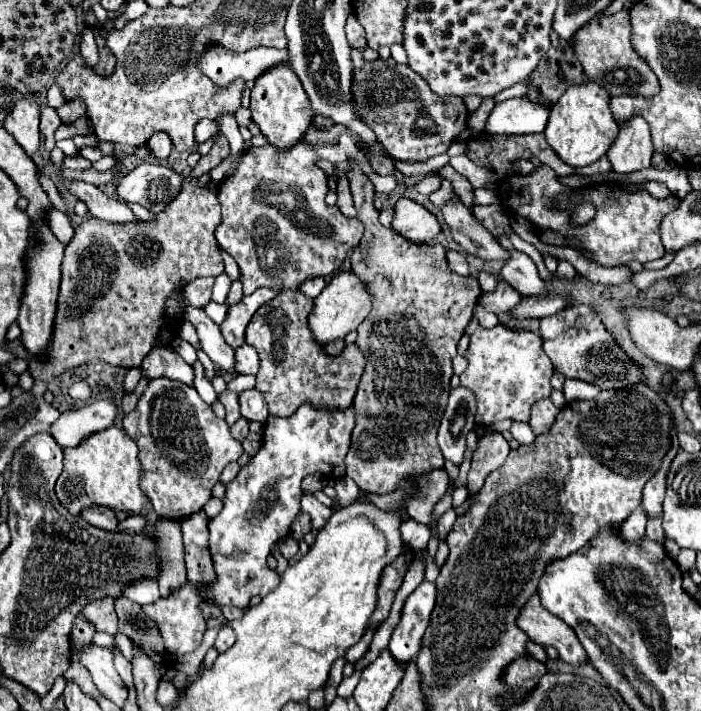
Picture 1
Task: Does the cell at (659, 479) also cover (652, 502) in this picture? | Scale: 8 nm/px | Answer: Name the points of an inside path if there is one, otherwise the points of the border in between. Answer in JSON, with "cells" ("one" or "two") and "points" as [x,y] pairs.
{"cells":"one","points":[[657,493]]}

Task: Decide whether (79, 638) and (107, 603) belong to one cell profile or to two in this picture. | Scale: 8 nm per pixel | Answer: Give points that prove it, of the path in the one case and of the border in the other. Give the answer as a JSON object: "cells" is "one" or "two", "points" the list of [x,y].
{"cells":"two","points":[[79,615],[82,615],[82,618],[85,619],[87,623],[92,624],[93,629],[95,629],[95,632]]}

